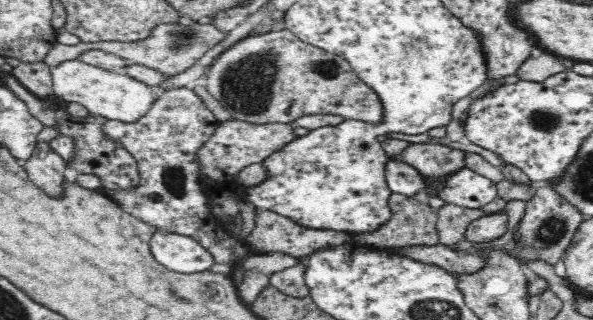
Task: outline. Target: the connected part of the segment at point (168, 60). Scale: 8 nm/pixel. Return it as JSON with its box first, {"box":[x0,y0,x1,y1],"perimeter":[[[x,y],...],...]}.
{"box":[43,22,225,76],"perimeter":[[[213,22],[206,26],[188,26],[185,27],[179,23],[168,25],[161,25],[154,30],[148,38],[136,42],[114,42],[114,41],[98,41],[96,43],[80,42],[74,46],[64,45],[62,43],[54,42],[47,52],[43,60],[49,67],[58,66],[61,62],[78,59],[82,53],[87,50],[103,50],[110,54],[124,58],[128,64],[134,63],[137,65],[147,66],[152,70],[157,70],[165,76],[176,76],[186,72],[190,66],[196,62],[204,53],[218,42],[222,42],[225,33],[218,31],[213,26]]]}

